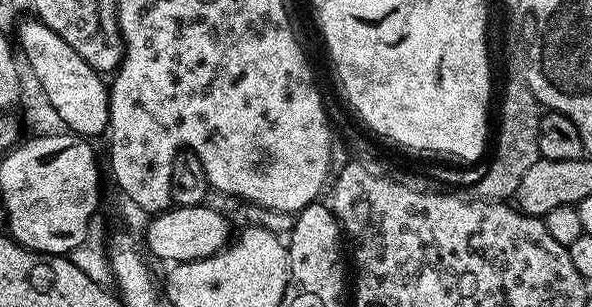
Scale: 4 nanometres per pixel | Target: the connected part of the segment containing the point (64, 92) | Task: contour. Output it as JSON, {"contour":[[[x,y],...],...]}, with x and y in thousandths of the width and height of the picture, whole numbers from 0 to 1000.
{"contour":[[[61,59],[49,62],[39,62],[29,81],[27,107],[30,104],[32,143],[29,153],[34,169],[34,153],[37,153],[37,169],[44,179],[42,205],[51,215],[63,261],[74,280],[74,296],[81,306],[83,329],[88,332],[93,381],[106,407],[111,401],[120,433],[140,450],[160,450],[159,443],[169,440],[171,430],[174,440],[186,397],[186,306],[181,264],[155,215],[149,215],[149,202],[142,202],[142,189],[135,189],[135,176],[128,176],[128,163],[122,163],[122,150],[115,150],[108,124],[101,124],[101,111],[81,98],[81,85],[74,85]]]}

